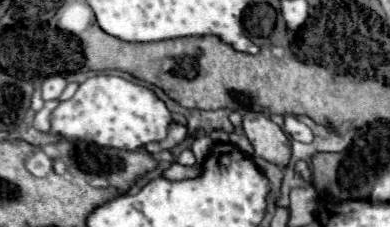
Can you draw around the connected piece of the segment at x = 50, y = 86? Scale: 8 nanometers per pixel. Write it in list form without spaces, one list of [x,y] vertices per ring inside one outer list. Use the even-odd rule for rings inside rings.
[[[51,76],[41,84],[41,92],[43,92],[43,100],[53,100],[59,98],[61,92],[65,90],[67,80],[63,76]]]

